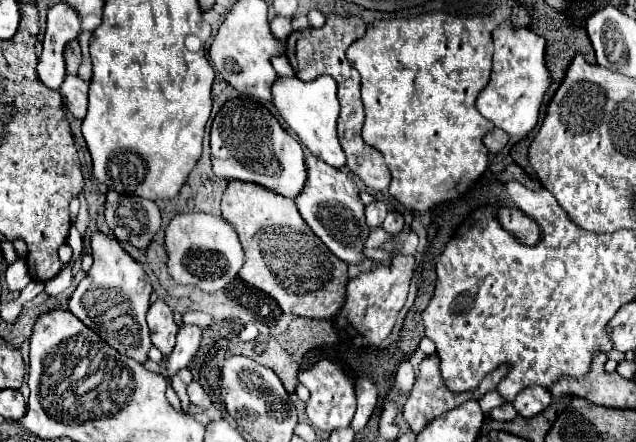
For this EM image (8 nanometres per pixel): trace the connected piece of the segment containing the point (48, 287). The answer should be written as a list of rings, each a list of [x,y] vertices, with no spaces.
[[[67,263],[67,265],[59,271],[59,275],[55,275],[49,283],[45,283],[45,291],[47,291],[47,295],[55,297],[55,295],[63,293],[63,291],[71,285],[71,279],[73,279],[73,275],[71,275],[71,265]]]

